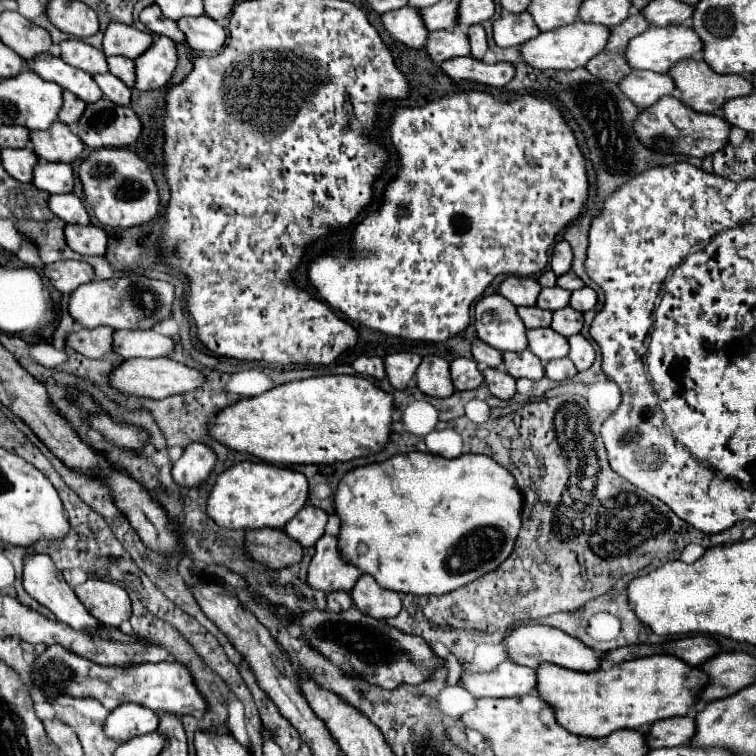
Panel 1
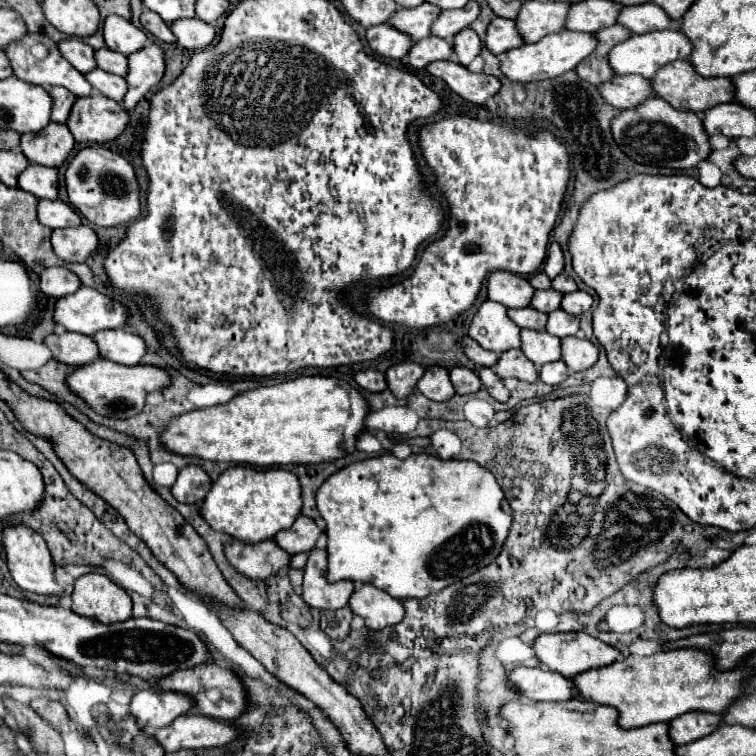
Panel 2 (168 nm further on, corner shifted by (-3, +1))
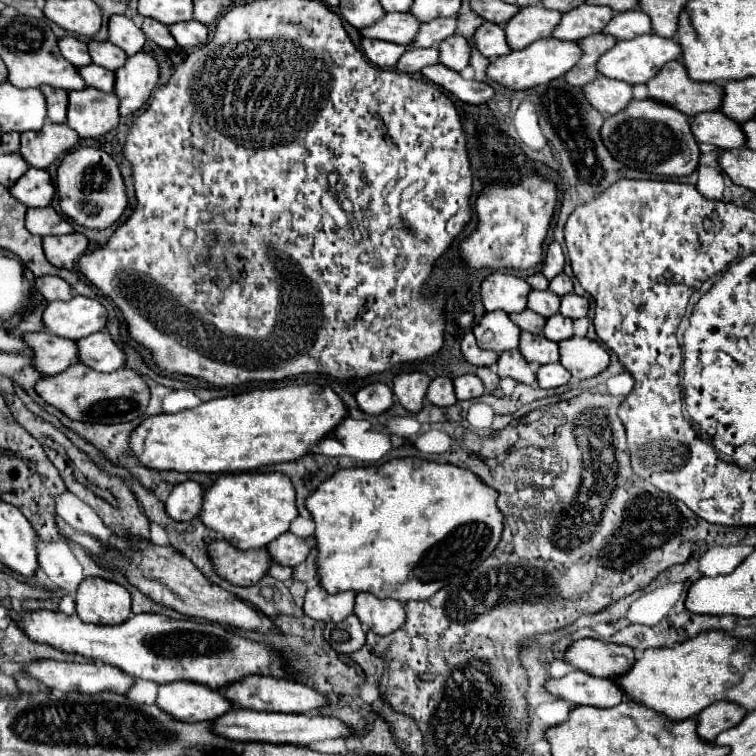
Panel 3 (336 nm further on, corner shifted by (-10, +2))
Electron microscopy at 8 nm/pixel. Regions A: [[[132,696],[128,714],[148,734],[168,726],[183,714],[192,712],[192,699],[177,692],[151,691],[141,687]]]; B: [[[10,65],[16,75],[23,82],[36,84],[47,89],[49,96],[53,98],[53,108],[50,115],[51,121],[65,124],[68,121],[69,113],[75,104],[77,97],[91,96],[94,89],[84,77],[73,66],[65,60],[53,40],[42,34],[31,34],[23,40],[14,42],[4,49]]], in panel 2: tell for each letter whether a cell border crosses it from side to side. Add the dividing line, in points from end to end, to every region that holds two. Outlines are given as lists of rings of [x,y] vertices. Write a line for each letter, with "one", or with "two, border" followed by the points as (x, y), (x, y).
A: one
B: two, border (47, 89), (53, 85), (60, 85), (66, 87), (76, 97)

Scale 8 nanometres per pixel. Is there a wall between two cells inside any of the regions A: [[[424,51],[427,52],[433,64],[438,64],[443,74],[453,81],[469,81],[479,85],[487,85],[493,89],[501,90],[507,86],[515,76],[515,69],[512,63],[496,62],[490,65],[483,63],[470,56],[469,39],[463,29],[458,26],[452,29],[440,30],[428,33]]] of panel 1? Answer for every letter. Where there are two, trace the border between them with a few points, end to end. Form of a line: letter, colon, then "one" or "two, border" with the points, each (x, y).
A: two, border (469, 56), (453, 56), (438, 64)

